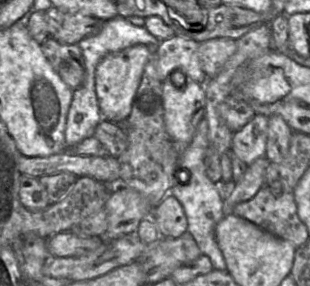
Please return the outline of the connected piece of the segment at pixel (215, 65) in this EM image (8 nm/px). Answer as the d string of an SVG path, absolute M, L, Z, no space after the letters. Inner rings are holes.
M230 37L214 38L199 44L198 56L207 79L214 78L237 49Z

